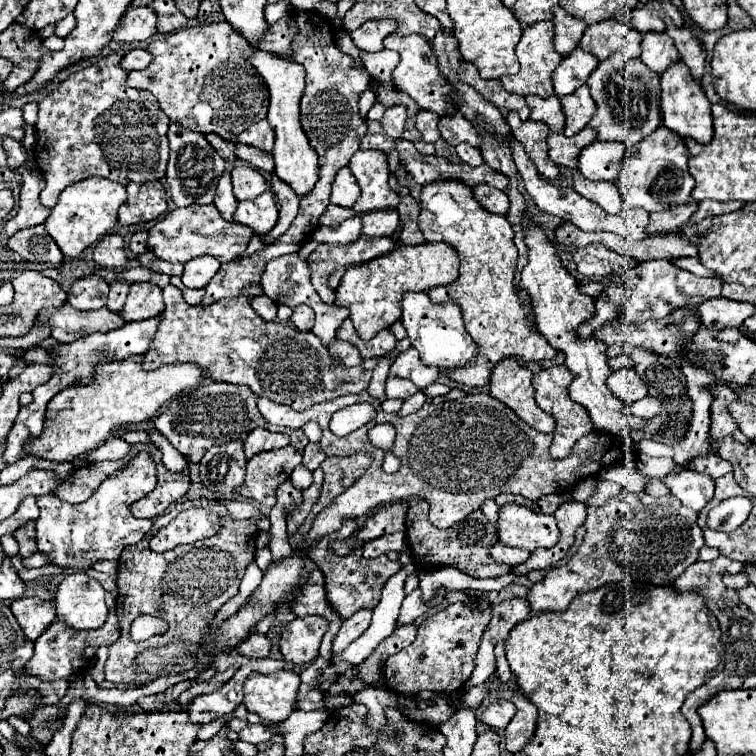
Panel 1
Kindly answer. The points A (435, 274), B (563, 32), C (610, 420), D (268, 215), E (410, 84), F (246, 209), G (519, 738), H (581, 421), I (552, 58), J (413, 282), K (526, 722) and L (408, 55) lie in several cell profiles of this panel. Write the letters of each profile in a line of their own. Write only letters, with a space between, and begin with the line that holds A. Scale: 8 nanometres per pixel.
A J
B
C
D F
E L
G K
H
I

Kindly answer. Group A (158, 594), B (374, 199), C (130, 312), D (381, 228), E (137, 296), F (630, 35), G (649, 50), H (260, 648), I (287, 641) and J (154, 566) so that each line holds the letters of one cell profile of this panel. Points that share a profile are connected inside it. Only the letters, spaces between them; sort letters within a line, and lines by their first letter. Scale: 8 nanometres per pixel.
A J
B
C E
D
F
G
H
I

